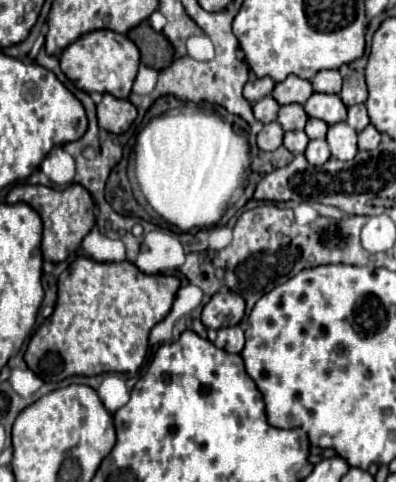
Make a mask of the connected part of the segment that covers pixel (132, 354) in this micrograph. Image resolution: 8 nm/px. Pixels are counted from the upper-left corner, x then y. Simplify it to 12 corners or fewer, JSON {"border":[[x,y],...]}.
{"border":[[78,257],[24,361],[135,375],[176,275]]}

